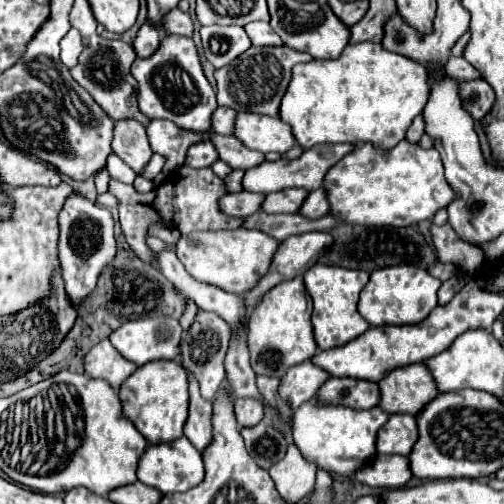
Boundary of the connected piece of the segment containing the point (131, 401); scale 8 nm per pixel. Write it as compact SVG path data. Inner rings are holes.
M157 359L141 365L123 385L119 387L119 399L123 415L139 429L149 443L169 443L183 435L187 421L187 375L175 359Z

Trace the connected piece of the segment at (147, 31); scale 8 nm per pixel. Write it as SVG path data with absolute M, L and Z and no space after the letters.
M145 23L145 25L139 29L133 47L135 47L135 51L137 51L137 55L139 55L141 59L147 59L147 57L151 57L151 53L155 53L155 49L159 47L159 41L161 41L159 31Z

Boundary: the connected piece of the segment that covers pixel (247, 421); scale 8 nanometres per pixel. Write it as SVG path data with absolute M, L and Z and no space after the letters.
M237 399L235 401L235 417L239 427L257 425L263 419L263 407L255 399Z

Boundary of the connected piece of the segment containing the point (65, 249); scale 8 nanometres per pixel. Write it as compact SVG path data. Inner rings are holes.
M73 193L59 211L59 261L63 267L63 281L69 299L79 305L97 285L97 277L105 265L115 257L113 217L109 209L95 205L87 197Z

